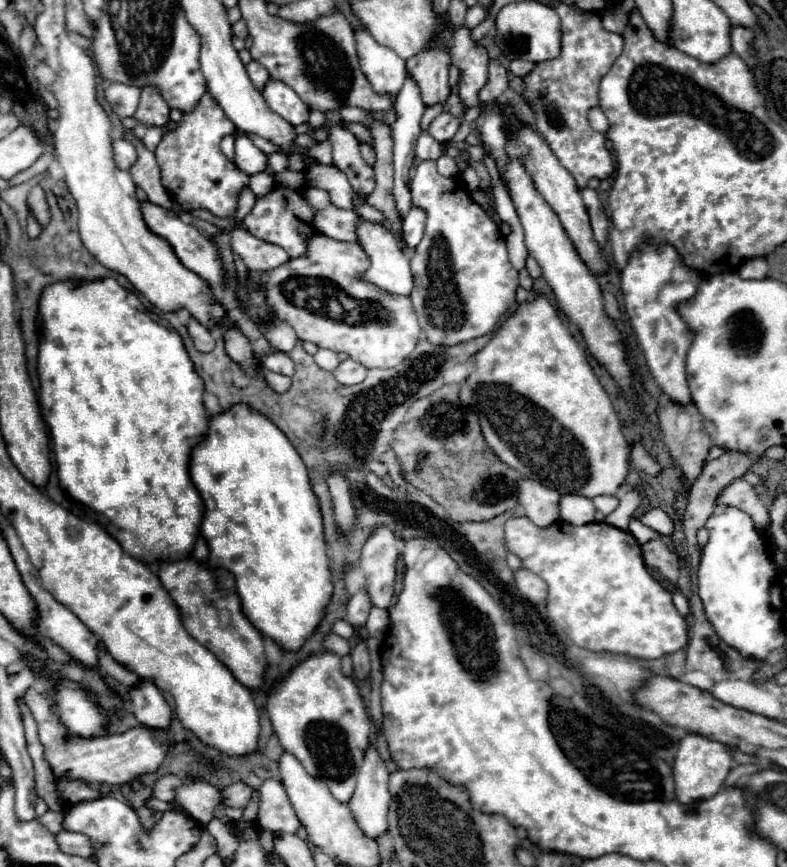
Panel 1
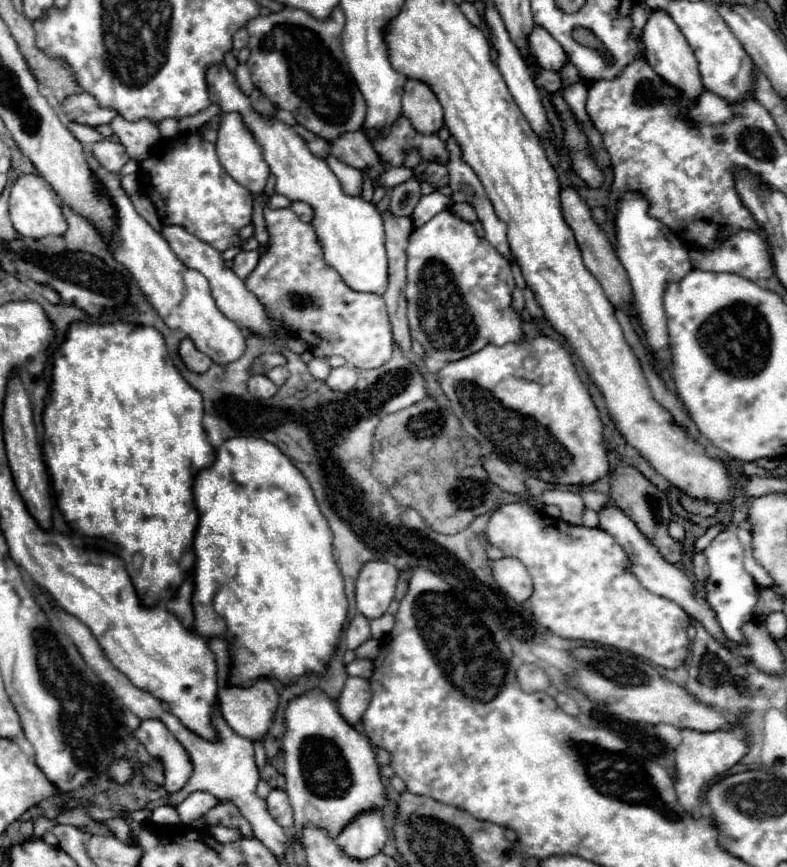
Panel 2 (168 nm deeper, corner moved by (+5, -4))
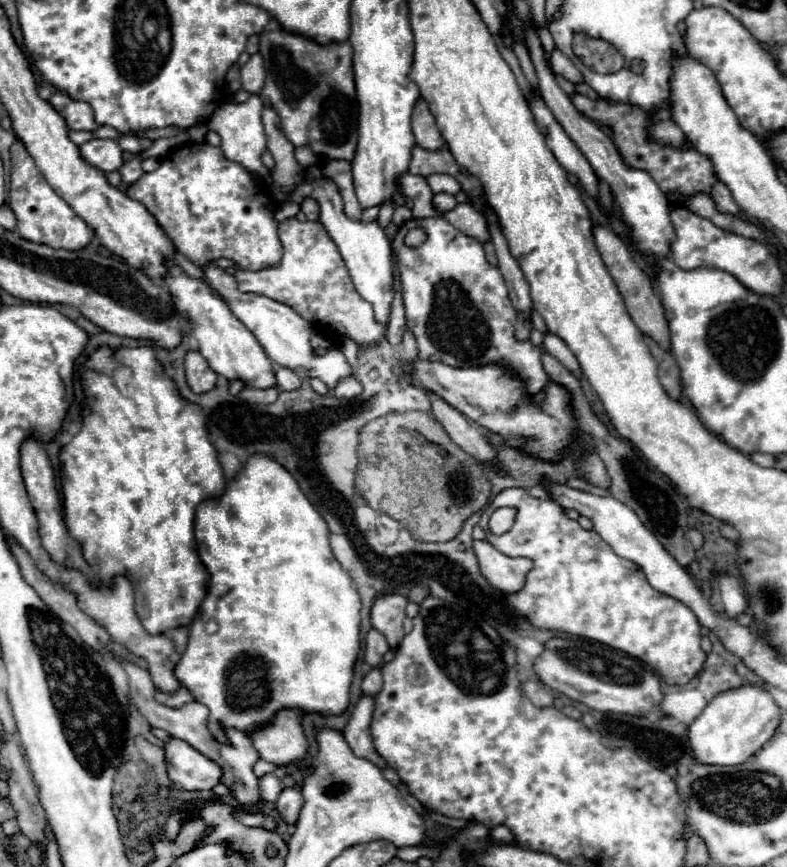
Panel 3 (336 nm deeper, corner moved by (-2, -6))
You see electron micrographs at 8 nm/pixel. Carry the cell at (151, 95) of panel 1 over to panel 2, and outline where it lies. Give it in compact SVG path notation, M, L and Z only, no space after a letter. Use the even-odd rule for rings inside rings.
M116 116L110 124L122 146L126 148L128 156L134 160L144 160L148 158L148 152L156 146L160 140L160 128L154 120L142 118L136 122L130 122L122 116Z

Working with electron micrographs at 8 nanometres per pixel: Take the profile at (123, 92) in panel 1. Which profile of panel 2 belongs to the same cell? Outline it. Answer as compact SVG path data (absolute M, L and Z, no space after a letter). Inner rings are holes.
M82 92L82 94L66 98L64 104L62 104L62 110L64 110L68 120L80 122L80 124L88 124L88 126L110 124L112 118L118 114L112 108L102 108L98 104L98 100L88 92Z

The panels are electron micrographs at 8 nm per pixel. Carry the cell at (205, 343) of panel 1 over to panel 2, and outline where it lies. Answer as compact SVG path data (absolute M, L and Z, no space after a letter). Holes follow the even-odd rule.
M190 338L182 340L182 344L180 344L180 356L182 356L184 364L188 368L192 368L194 372L204 372L204 370L208 370L212 366L212 358L206 356L204 352L200 352Z

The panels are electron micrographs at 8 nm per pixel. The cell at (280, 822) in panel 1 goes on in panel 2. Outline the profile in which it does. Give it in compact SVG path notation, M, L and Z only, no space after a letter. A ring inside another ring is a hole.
M270 790L268 798L266 798L266 804L268 804L270 816L282 828L292 828L294 826L294 814L292 814L292 808L290 808L290 802L288 802L288 796L286 796L284 790Z

